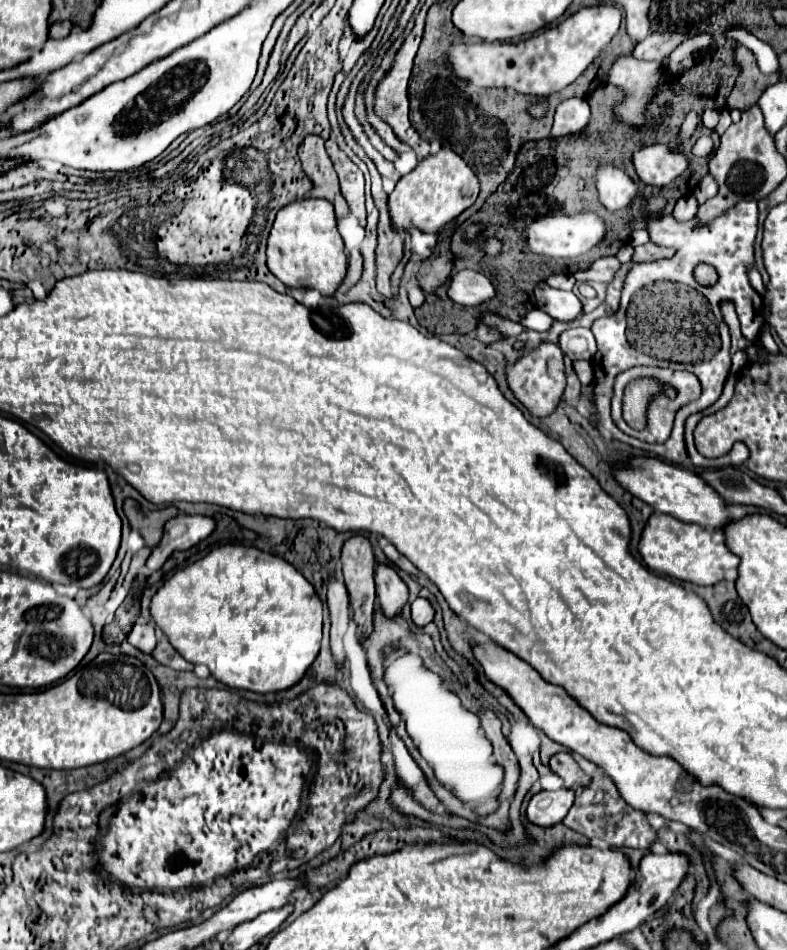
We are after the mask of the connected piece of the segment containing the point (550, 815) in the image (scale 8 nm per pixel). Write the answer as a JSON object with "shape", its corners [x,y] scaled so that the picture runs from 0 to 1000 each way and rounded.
{"shape":[[[712,829],[712,832],[689,832],[686,836],[679,836],[671,846],[671,863],[684,869],[701,869],[712,865],[724,848],[729,844],[729,832],[727,829]]]}

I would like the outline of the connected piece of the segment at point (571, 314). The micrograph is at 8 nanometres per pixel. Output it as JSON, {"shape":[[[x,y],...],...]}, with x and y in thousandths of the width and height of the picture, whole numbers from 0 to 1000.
{"shape":[[[686,297],[679,303],[684,324],[709,339],[727,339],[740,331],[740,318],[729,307],[714,307]]]}

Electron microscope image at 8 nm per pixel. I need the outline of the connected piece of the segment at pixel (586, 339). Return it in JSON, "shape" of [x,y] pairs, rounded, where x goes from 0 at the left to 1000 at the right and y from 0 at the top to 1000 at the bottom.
{"shape":[[[724,345],[714,349],[709,364],[724,379],[752,379],[757,373],[757,358],[747,345]]]}

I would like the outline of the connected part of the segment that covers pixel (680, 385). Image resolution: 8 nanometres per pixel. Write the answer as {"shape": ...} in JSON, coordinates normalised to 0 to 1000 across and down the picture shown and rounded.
{"shape":[[[841,389],[841,402],[859,411],[856,423],[861,423],[864,427],[869,427],[889,417],[889,402],[882,394],[859,392],[859,389]]]}

